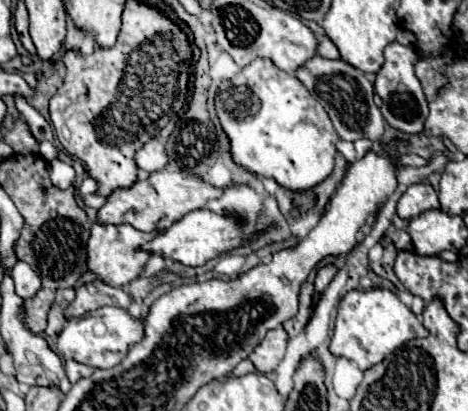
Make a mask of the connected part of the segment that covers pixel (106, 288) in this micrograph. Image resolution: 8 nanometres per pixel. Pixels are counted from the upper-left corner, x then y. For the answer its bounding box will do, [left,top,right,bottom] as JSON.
[67,281,133,319]

